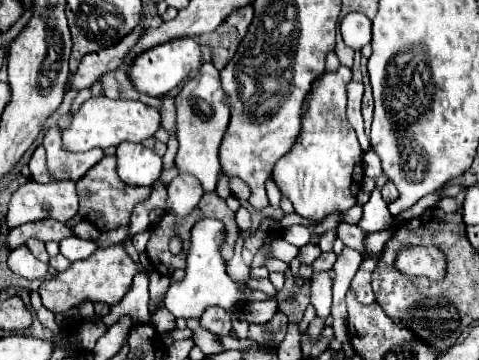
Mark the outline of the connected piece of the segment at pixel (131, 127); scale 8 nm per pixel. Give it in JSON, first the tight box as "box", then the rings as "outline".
{"box":[61,96,161,152],"outline":[[[95,96],[83,102],[77,112],[71,112],[69,126],[61,128],[61,140],[65,150],[85,152],[91,148],[119,146],[121,142],[141,142],[153,136],[159,124],[161,124],[161,114],[143,102],[111,100],[107,96]]]}

